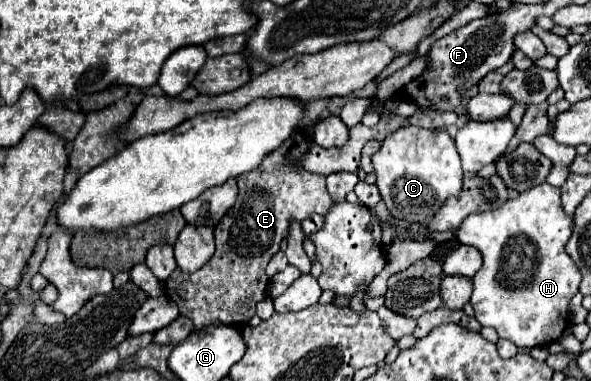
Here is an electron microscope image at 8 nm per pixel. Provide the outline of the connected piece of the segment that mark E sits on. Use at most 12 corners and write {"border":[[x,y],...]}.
{"border":[[295,130],[215,226],[215,254],[165,296],[195,330],[245,326],[289,218],[325,214],[325,176]]}

